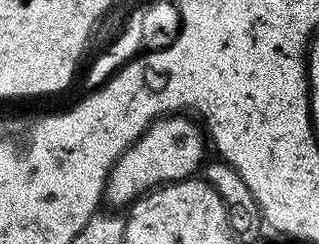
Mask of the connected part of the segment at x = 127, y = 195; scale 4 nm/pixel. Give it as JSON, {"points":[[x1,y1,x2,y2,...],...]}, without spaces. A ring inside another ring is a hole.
{"points":[[177,113,156,119,146,130,141,131,135,143,127,147,112,166,108,183,104,186,103,198,107,202,109,199,116,206,113,208,120,209,120,206,123,208,131,204,141,195,163,187,165,183,177,183,180,179,193,178,205,162,204,143,206,147,205,132,195,118]]}

